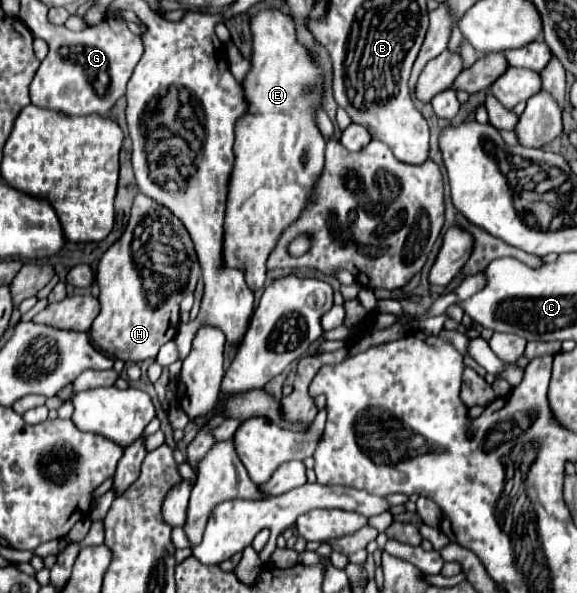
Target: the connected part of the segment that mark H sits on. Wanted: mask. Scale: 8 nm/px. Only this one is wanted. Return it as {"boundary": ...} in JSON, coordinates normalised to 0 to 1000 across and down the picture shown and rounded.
{"boundary":[[[236,329],[229,346],[229,363],[211,400],[177,430],[166,454],[166,477],[173,484],[173,531],[156,551],[156,572],[166,589],[177,595],[211,605],[215,612],[239,612],[250,605],[270,605],[274,589],[305,568],[312,535],[308,518],[319,497],[336,494],[340,470],[347,467],[347,447],[336,427],[336,413],[315,386],[315,376],[288,356],[270,339],[260,339],[250,329]]]}

